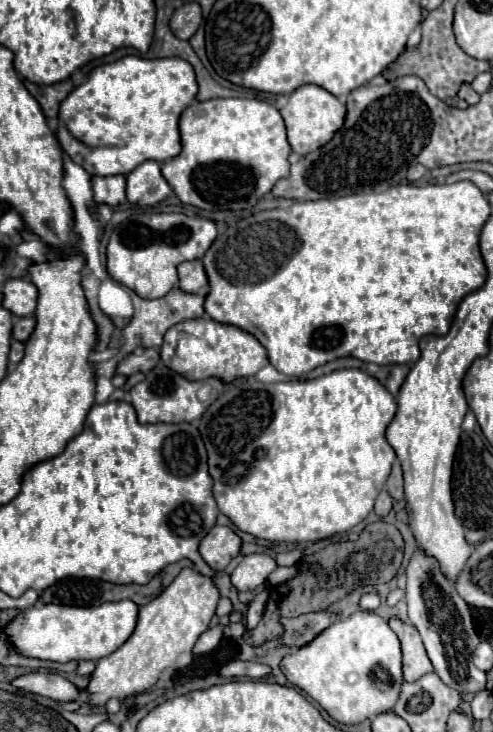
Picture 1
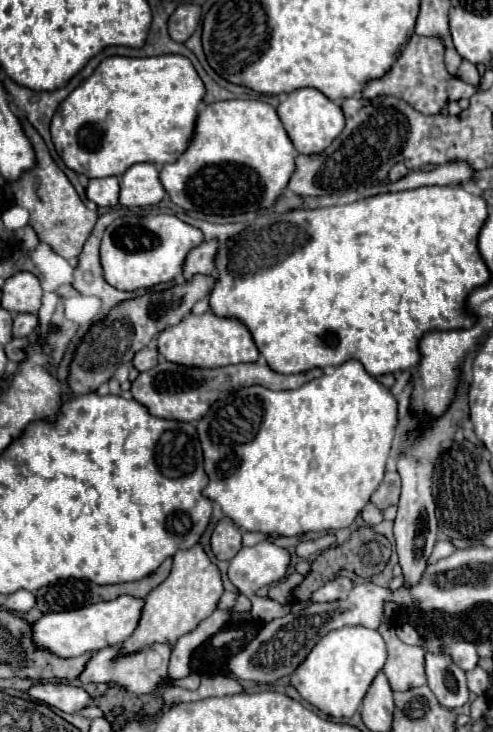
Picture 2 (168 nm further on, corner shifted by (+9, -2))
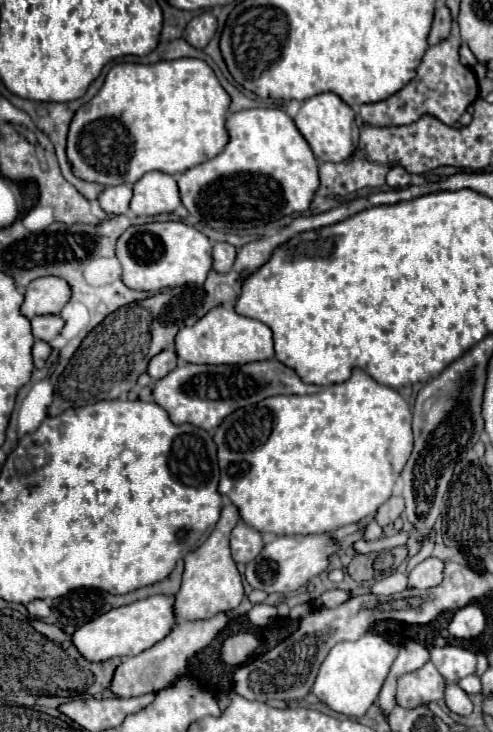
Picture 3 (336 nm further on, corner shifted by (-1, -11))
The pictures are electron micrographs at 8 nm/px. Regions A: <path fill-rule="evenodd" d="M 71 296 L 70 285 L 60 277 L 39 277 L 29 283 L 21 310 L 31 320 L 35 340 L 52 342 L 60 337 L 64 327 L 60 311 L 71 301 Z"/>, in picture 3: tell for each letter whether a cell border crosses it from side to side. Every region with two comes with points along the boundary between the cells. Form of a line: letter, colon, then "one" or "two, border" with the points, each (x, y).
A: two, border (59, 314), (40, 314), (31, 320)

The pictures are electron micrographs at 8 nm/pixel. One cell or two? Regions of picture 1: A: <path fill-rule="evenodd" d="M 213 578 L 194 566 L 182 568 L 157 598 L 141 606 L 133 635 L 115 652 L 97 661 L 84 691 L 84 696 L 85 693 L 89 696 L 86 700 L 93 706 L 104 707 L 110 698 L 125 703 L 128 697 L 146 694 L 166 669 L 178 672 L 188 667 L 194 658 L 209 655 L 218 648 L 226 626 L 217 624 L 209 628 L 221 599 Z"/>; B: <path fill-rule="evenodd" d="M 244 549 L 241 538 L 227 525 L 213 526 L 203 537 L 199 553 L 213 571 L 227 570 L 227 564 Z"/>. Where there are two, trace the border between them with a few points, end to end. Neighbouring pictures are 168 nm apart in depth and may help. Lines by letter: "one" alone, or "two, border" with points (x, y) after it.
A: two, border (209, 628), (192, 645), (191, 654), (193, 658)
B: one

